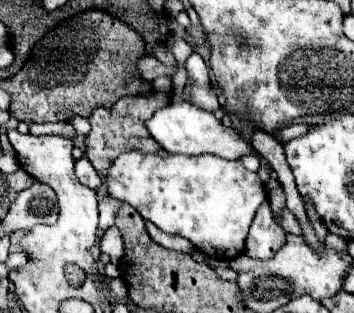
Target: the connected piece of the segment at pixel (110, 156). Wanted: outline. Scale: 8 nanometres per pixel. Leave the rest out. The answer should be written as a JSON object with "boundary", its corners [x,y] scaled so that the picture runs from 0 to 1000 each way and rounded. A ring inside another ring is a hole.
{"boundary":[[[427,291],[415,304],[353,304],[314,348],[274,342],[251,367],[257,419],[240,438],[240,495],[263,521],[280,559],[302,565],[302,546],[342,489],[353,482],[410,482],[410,489],[455,489],[460,476],[427,444],[427,425],[410,406],[410,387],[455,342],[477,335],[477,304],[449,304],[449,291]]]}

